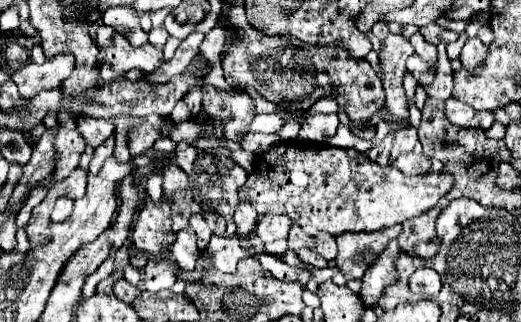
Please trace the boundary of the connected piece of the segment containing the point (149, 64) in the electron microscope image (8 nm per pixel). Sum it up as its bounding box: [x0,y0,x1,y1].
[101,33,165,83]

